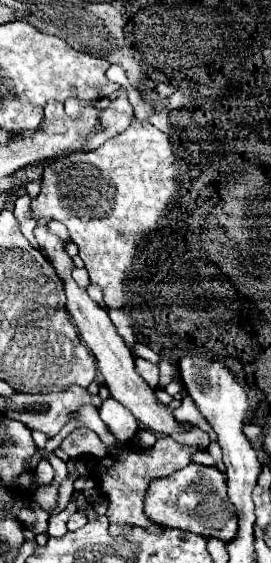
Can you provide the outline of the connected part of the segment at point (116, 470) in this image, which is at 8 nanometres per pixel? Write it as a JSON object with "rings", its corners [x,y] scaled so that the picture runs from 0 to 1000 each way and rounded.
{"rings":[[[587,774],[572,792],[535,803],[491,803],[461,789],[432,789],[402,799],[402,810],[373,813],[343,828],[343,849],[358,853],[365,877],[380,877],[402,888],[395,920],[410,924],[417,948],[446,948],[446,941],[476,941],[476,934],[535,934],[542,941],[601,941],[601,934],[579,934],[572,927],[550,927],[528,909],[528,885],[550,867],[550,856],[565,849],[609,849],[638,842],[646,835],[690,828],[705,821],[705,806],[727,799],[697,799],[690,792],[653,792],[624,774]]]}

